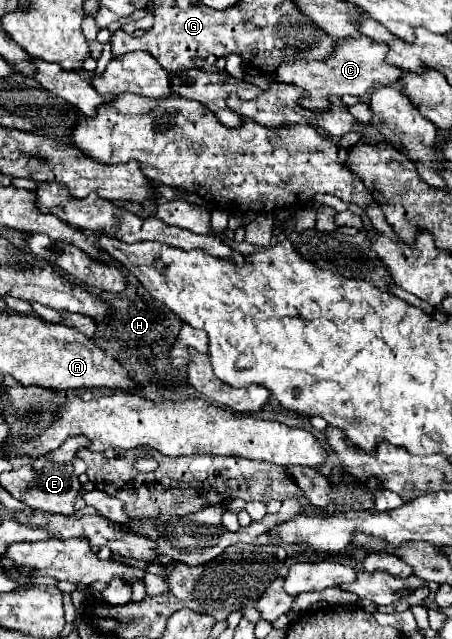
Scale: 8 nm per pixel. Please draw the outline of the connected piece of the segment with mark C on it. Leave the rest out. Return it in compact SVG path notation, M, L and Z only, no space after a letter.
M367 36L347 38L343 42L337 42L335 54L331 60L327 60L327 62L303 62L303 60L285 62L283 66L279 66L279 70L271 78L277 82L295 84L295 86L303 88L305 92L309 92L311 96L303 98L301 106L307 106L309 110L321 110L321 108L327 110L331 98L343 98L343 96L363 98L365 94L369 94L375 88L389 86L389 84L395 84L397 80L401 80L401 76L405 72L397 66L387 64L385 56L387 56L387 44L375 42Z

